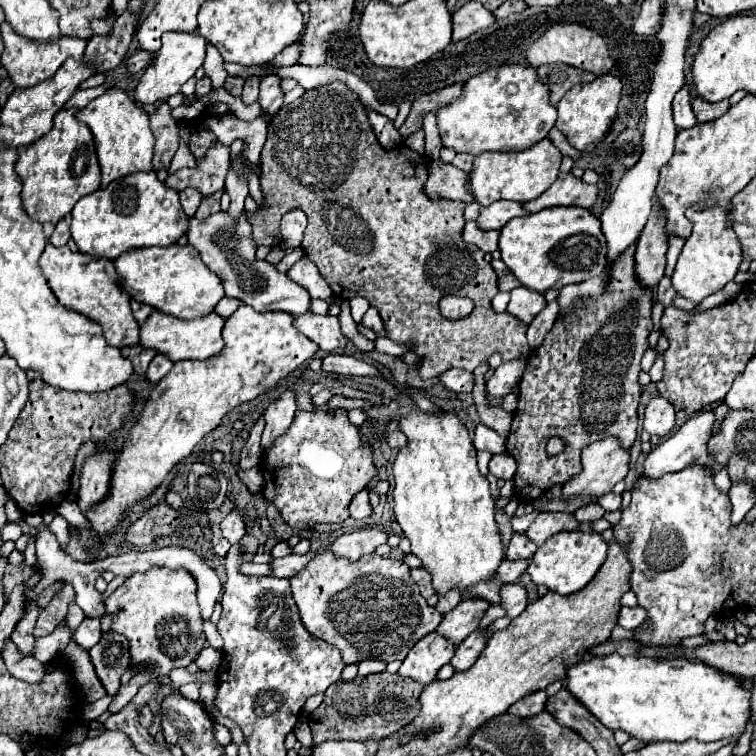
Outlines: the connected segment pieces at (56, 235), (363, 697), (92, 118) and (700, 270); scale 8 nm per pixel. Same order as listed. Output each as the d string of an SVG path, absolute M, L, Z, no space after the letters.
M66 215L64 219L60 219L56 223L56 229L54 229L54 233L50 235L48 241L56 247L62 247L62 245L66 245L68 239L70 239L70 215Z
M376 673L368 677L358 677L356 681L336 681L324 693L324 703L310 715L314 745L330 739L356 739L366 741L370 737L380 739L392 735L416 719L420 711L420 691L422 683L414 679L400 679L398 673Z
M108 89L98 99L90 101L82 111L76 113L76 119L86 123L96 139L98 161L102 169L102 185L112 183L114 179L132 175L132 173L148 173L152 171L152 155L154 155L154 135L150 129L150 117L144 109L140 109L122 89Z
M712 207L700 213L688 211L688 219L694 223L694 229L692 235L686 239L686 245L678 257L672 275L672 285L682 297L700 303L708 295L720 291L738 273L738 267L742 263L742 247L736 239L736 233L732 231L732 221L728 219L728 213L728 209L720 207Z

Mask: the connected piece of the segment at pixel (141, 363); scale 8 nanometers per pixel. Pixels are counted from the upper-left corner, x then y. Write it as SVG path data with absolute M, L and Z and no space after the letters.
M136 345L136 347L132 347L132 349L122 349L122 355L132 361L134 373L136 373L136 375L142 375L142 373L146 373L148 363L150 363L152 357L156 355L156 351L148 351L148 349L142 349L140 345Z

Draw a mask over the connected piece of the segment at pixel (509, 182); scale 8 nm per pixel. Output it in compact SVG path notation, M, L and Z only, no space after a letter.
M544 139L542 143L536 143L534 147L518 151L518 153L482 153L474 159L468 187L474 199L482 207L488 207L490 203L498 199L526 203L540 197L556 181L560 171L560 161L562 161L562 155L552 145L550 139Z

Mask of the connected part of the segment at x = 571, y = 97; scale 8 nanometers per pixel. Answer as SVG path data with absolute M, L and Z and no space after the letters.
M598 75L592 83L580 83L572 87L556 105L558 119L556 127L566 135L568 143L580 151L586 151L590 145L600 143L610 131L612 121L616 119L616 107L620 101L622 83L614 75Z

